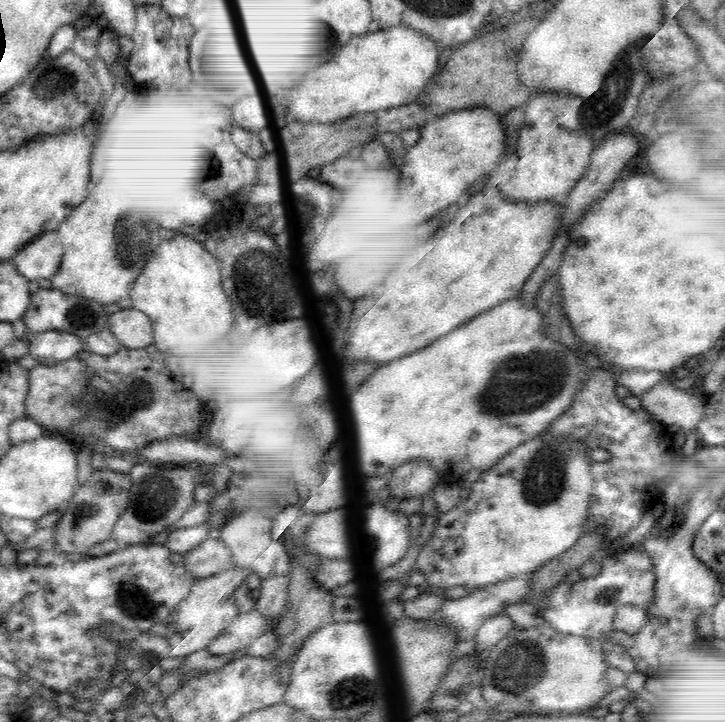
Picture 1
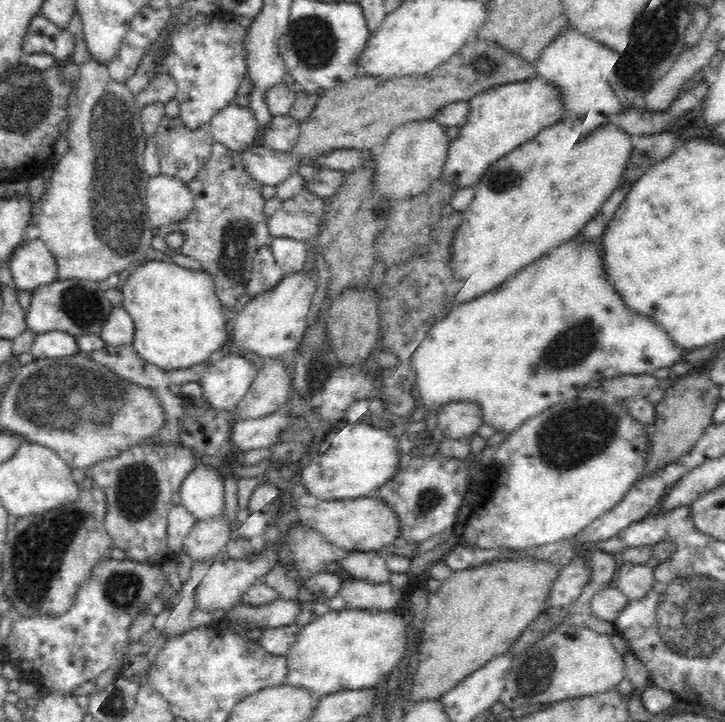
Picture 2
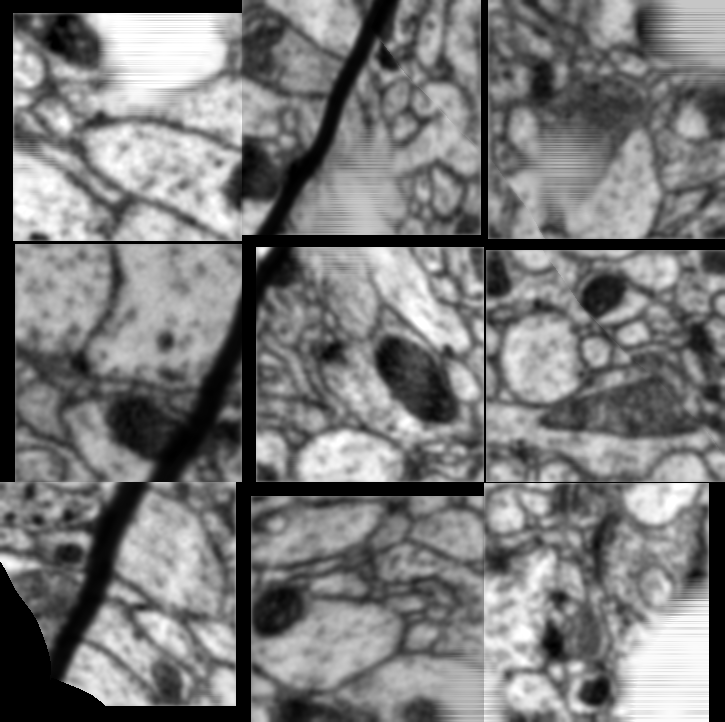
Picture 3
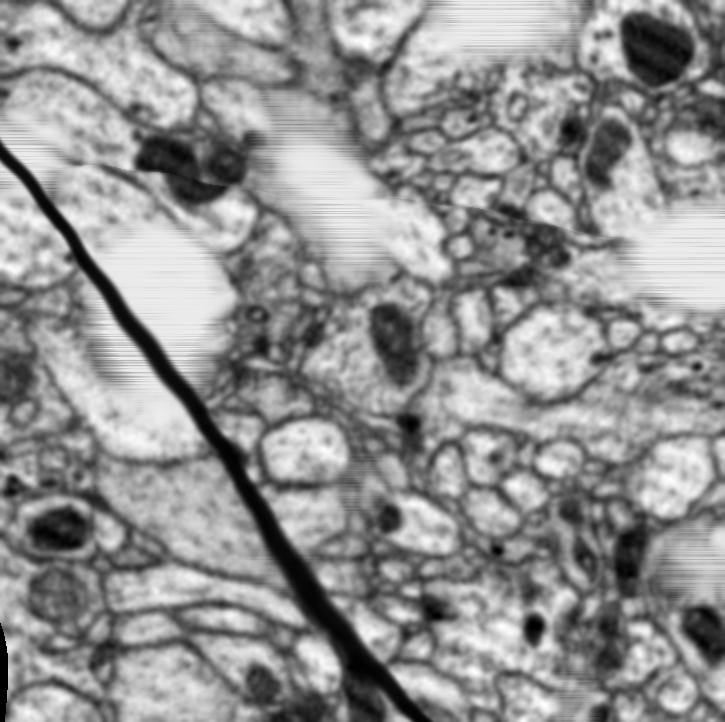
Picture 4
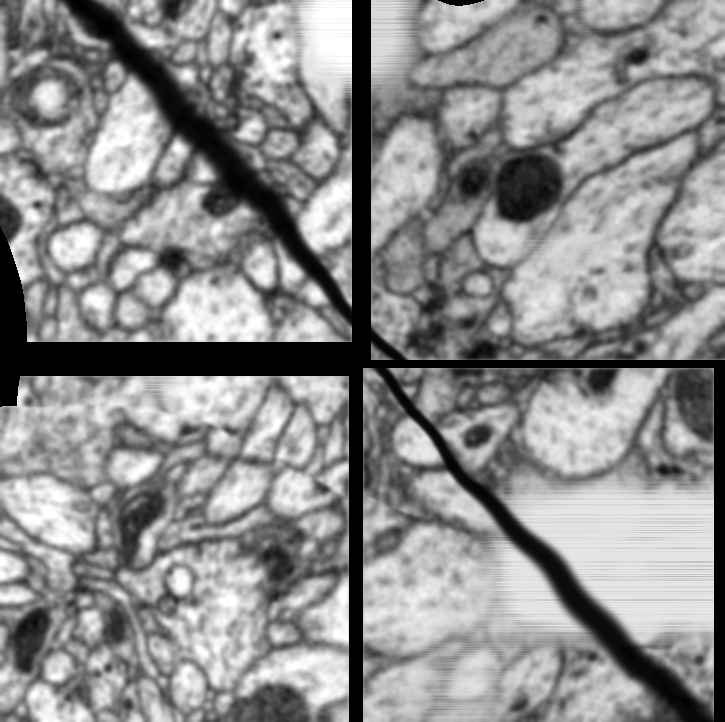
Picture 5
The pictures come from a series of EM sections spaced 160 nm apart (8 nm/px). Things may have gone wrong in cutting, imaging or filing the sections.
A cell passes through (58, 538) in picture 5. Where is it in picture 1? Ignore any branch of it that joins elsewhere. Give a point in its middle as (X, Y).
(36, 476)

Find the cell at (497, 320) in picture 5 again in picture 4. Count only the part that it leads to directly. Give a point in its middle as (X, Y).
(219, 339)

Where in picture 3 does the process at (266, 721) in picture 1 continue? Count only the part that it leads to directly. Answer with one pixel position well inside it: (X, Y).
(433, 696)

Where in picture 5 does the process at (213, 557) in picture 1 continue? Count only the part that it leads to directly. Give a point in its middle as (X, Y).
(234, 493)

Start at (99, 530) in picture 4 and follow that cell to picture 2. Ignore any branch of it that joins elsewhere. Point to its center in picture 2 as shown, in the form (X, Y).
(635, 581)

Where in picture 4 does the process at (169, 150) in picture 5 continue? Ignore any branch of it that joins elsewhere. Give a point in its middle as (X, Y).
(564, 176)

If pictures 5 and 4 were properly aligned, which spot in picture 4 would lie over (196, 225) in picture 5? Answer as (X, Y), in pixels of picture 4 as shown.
(587, 280)

